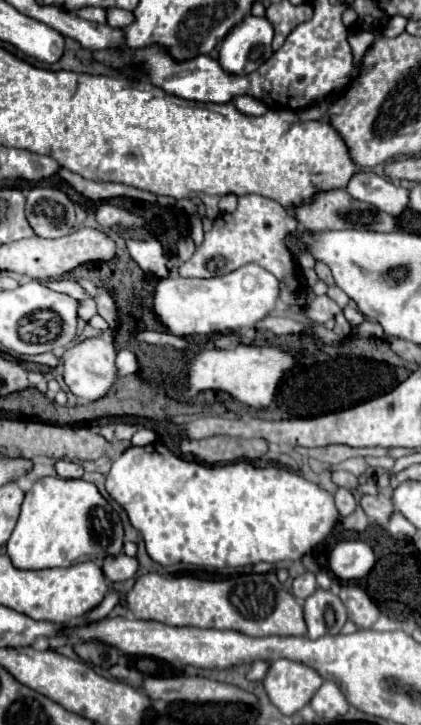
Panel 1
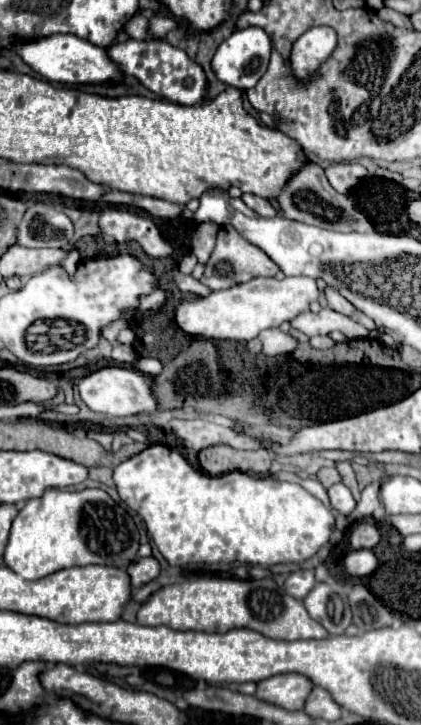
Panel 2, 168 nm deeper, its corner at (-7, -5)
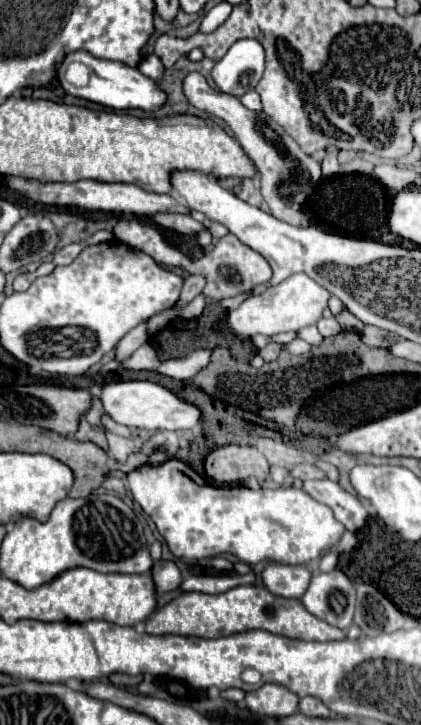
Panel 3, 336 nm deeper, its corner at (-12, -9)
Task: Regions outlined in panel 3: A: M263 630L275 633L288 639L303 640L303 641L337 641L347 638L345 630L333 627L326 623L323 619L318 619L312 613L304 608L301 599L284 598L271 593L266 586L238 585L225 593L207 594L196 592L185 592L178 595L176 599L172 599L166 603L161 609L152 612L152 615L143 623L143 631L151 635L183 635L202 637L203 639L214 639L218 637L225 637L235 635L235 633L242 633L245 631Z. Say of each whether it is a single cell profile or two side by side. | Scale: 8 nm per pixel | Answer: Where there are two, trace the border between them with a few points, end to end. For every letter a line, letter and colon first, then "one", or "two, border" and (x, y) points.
A: one

